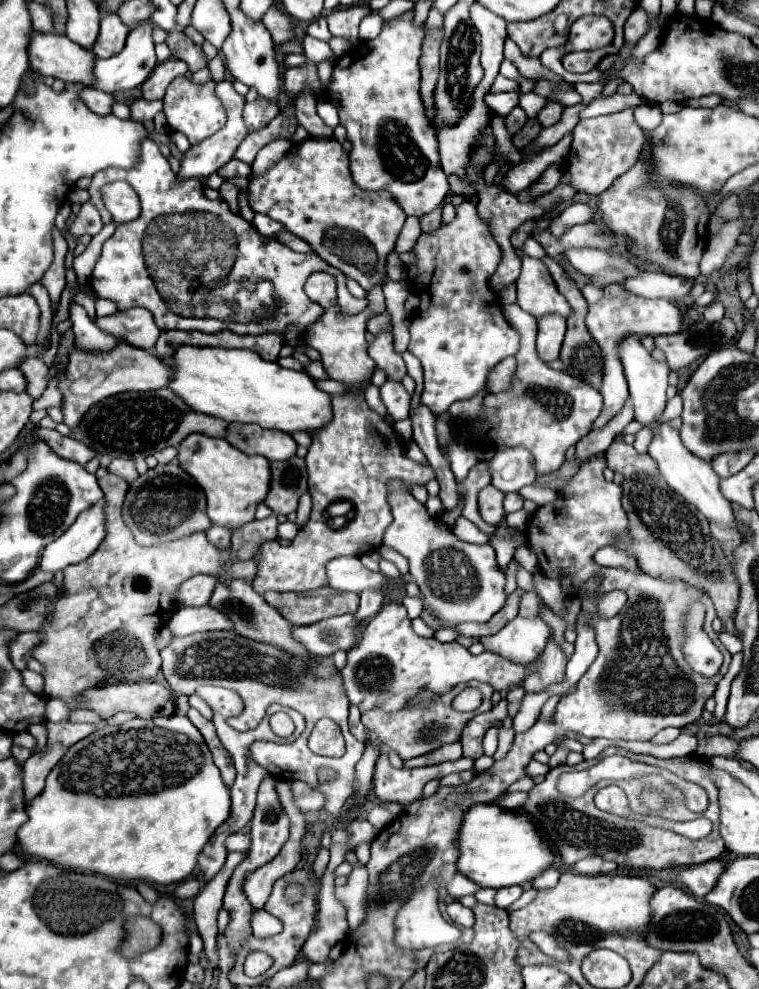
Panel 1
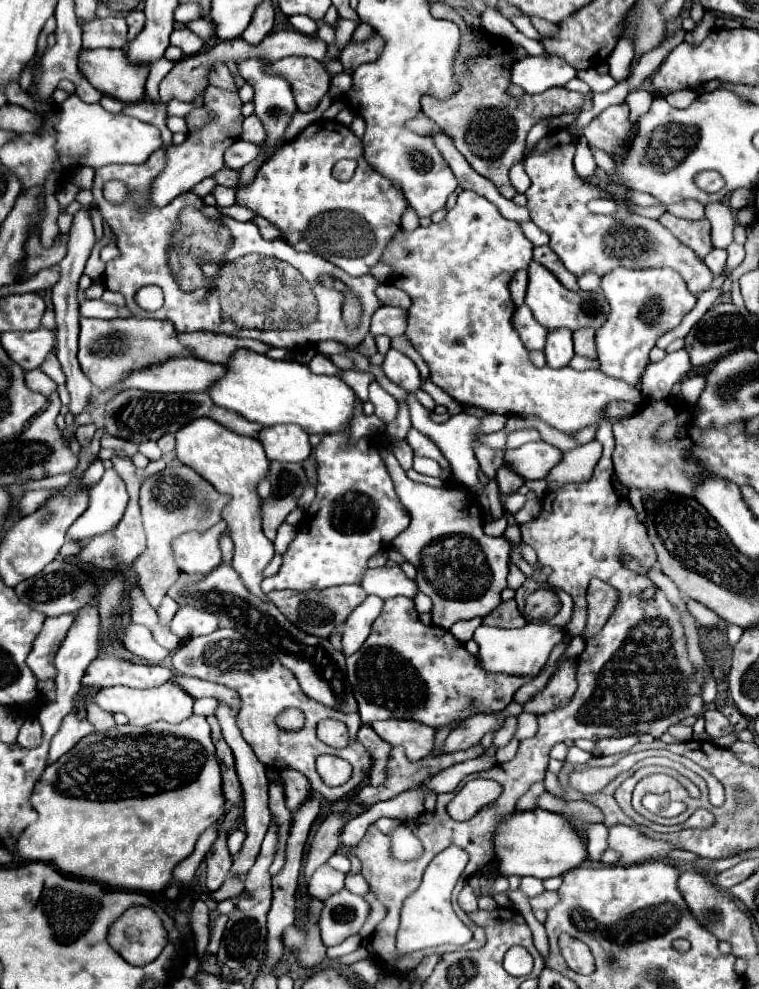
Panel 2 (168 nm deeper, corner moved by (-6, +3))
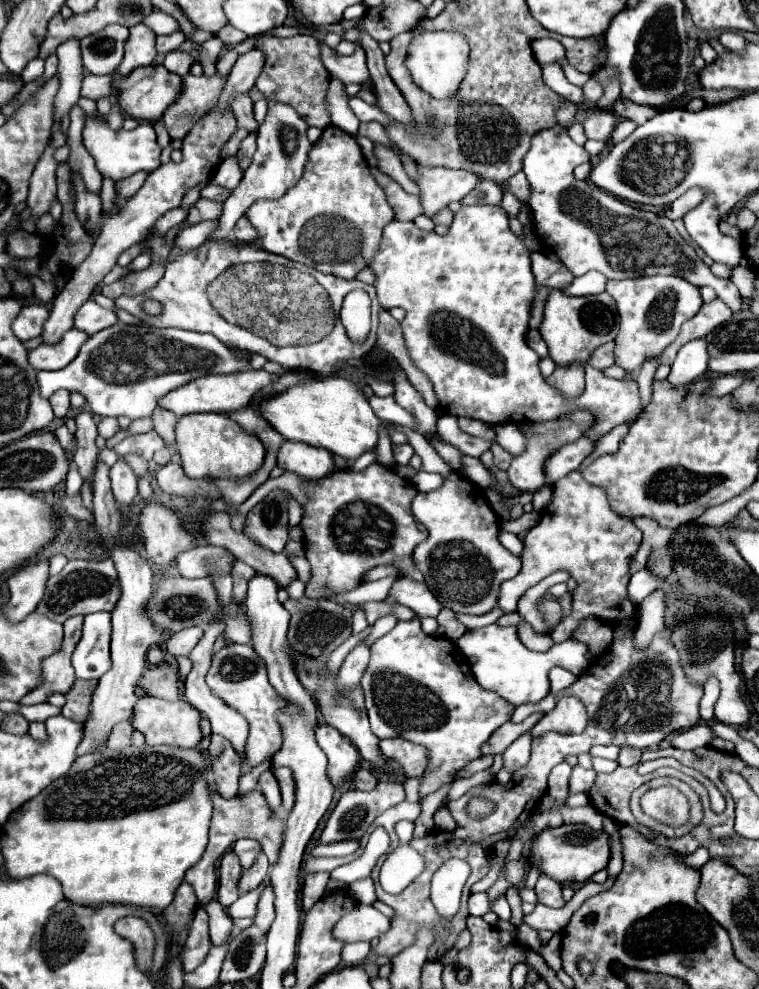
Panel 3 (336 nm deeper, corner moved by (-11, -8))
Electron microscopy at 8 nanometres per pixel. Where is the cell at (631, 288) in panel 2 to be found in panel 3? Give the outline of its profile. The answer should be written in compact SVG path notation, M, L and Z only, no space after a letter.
M664 274L640 276L632 280L608 280L606 292L614 298L616 308L620 312L620 332L616 336L616 364L622 366L628 374L634 374L640 368L640 364L644 364L646 356L660 354L668 344L672 344L680 332L682 322L692 318L704 304L698 286L690 284L680 276L664 276Z

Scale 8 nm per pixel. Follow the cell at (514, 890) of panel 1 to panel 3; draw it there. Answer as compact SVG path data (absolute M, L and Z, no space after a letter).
M540 874L538 882L536 882L536 892L542 904L550 906L550 908L564 908L566 900L562 898L562 884L556 882L554 878L550 878L548 874Z

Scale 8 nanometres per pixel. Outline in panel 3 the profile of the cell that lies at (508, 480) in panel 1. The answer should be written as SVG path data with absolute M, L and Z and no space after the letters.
M578 438L576 442L570 442L564 448L560 448L546 462L546 480L552 484L552 482L560 480L562 476L566 476L568 472L576 470L584 462L584 458L588 458L592 454L596 444L598 444L598 440Z

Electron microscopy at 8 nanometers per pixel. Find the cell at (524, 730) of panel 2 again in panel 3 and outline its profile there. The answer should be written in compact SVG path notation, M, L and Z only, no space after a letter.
M524 734L524 736L520 736L520 740L512 742L510 748L502 754L504 768L508 768L510 772L516 772L518 768L526 766L530 760L530 742L532 742L530 734Z

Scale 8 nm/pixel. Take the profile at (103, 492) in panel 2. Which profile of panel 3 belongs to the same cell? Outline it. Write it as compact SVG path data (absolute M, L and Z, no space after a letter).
M118 460L110 468L110 480L112 480L112 492L116 496L116 502L132 504L134 496L138 494L138 476L124 460Z

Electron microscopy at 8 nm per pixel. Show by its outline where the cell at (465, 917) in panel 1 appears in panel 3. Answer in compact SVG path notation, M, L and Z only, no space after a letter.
M472 894L468 900L468 910L472 916L484 916L486 912L490 912L490 902L486 894Z

